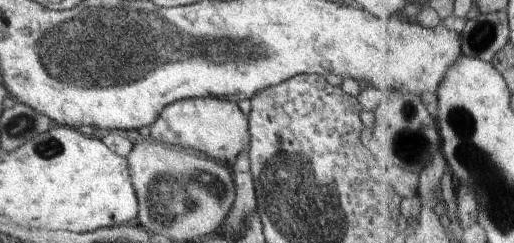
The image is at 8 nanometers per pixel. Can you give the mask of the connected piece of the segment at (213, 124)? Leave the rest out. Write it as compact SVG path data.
M216 97L189 98L166 105L157 121L150 127L149 140L162 141L181 149L191 148L197 153L205 154L220 163L232 163L243 149L250 145L248 118L241 112L237 102Z

